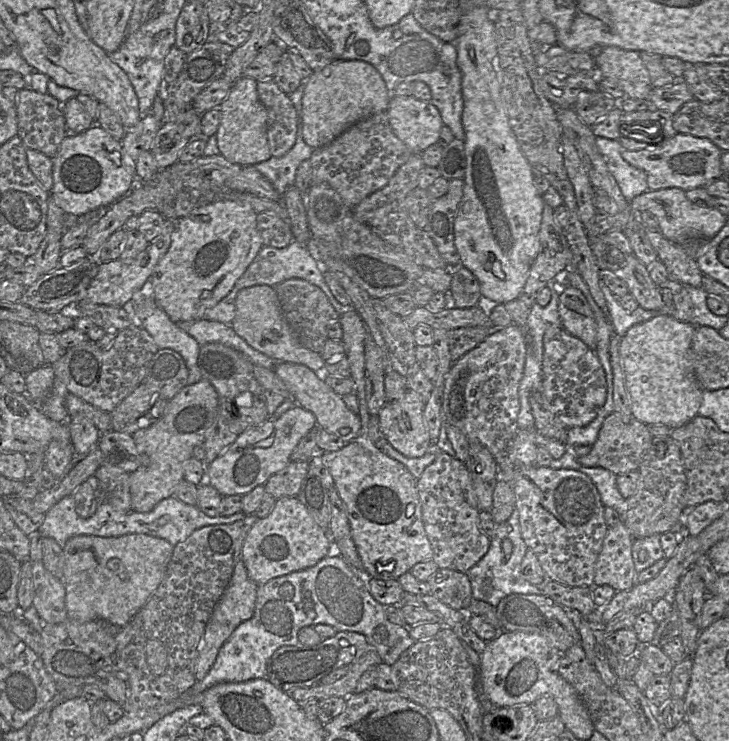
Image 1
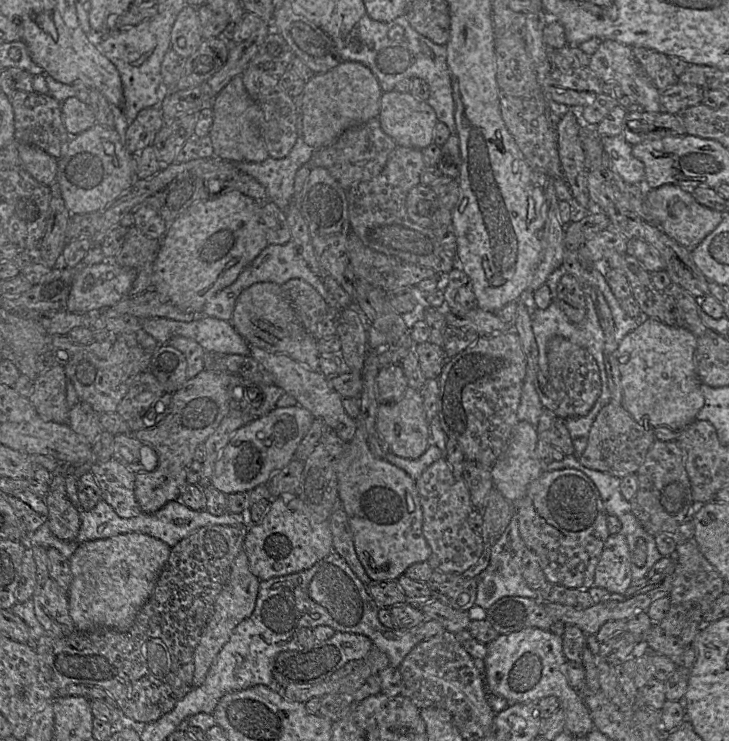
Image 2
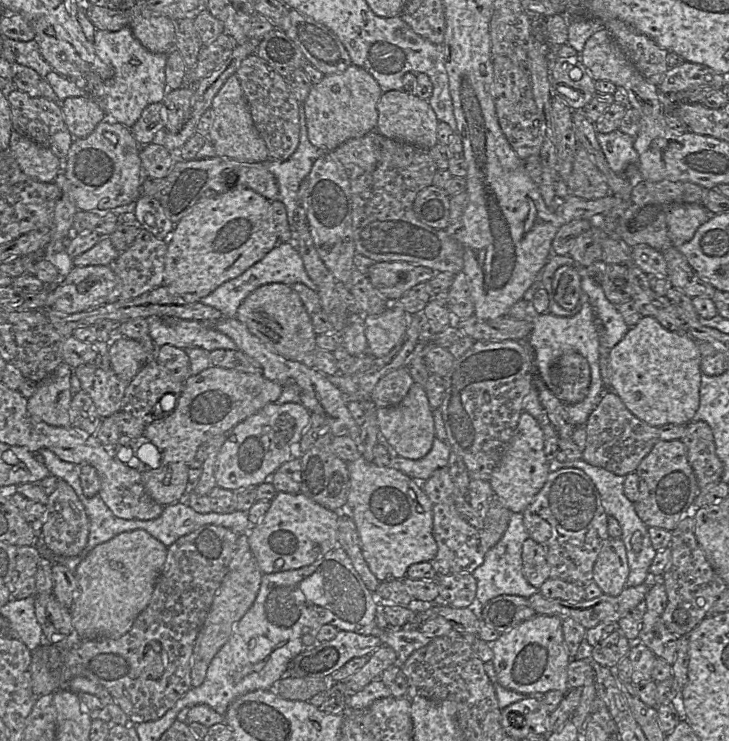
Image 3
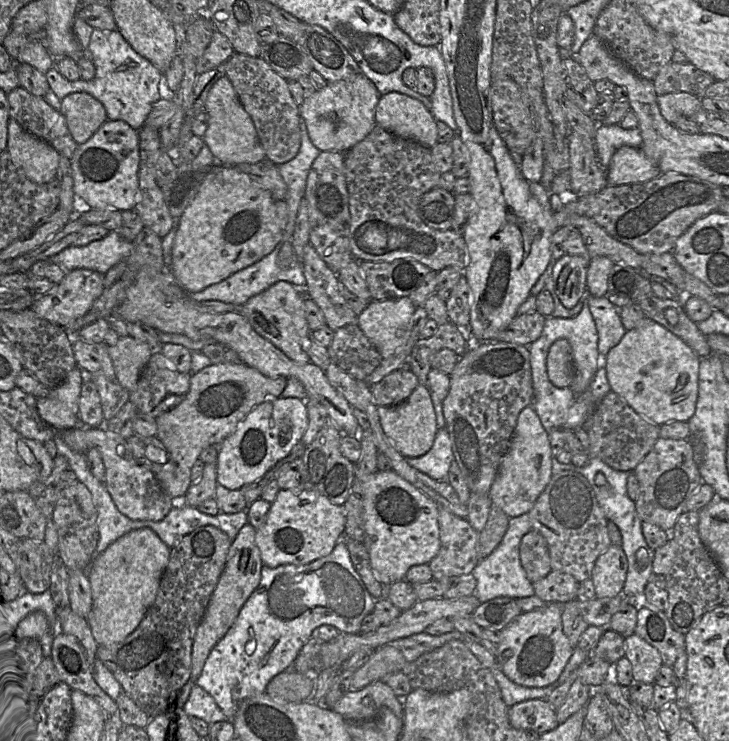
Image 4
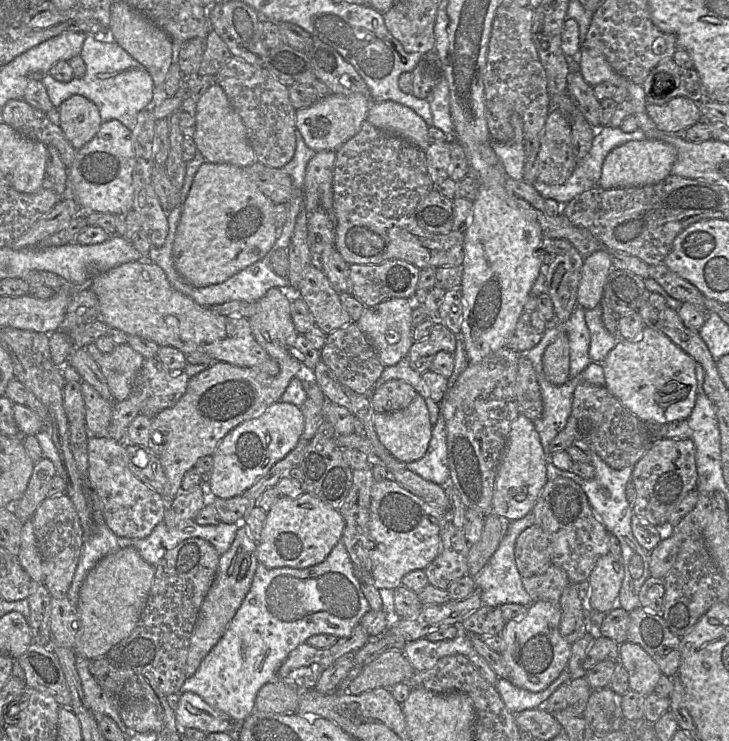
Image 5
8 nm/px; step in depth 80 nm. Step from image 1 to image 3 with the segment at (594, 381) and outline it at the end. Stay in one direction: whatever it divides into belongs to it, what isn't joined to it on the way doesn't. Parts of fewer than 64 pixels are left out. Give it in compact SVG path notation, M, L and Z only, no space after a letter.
M567 352L557 359L560 392L556 397L565 404L584 399L591 382L588 361L579 353Z

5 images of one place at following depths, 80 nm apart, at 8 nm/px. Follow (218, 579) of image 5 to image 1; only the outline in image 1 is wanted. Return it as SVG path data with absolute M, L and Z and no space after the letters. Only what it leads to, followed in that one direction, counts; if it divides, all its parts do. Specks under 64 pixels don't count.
M240 559L235 566L232 578L225 592L215 605L211 617L205 627L203 637L198 645L198 657L195 677L201 681L214 664L219 649L227 641L232 632L244 621L254 615L258 585L253 582L247 573L243 561Z

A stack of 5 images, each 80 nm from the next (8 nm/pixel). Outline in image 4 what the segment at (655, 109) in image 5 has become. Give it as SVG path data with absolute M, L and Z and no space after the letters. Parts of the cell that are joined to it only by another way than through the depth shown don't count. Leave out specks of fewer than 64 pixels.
M685 92L658 96L657 103L662 116L670 124L679 118L690 118L702 109L701 99Z

